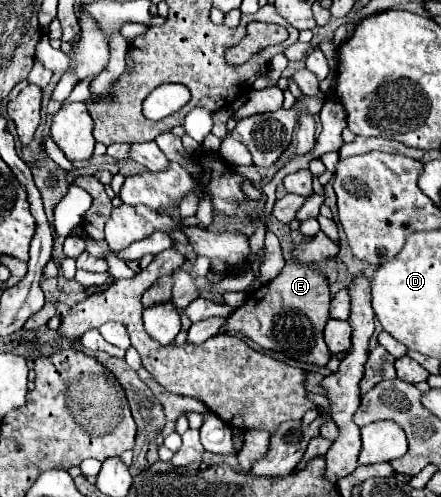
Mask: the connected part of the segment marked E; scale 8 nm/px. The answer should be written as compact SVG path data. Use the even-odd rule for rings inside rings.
M290 262L272 282L254 290L254 296L250 292L246 304L236 308L226 318L226 324L218 332L224 334L228 330L244 330L244 334L250 336L250 340L262 348L284 352L294 360L324 366L330 360L330 352L328 346L324 344L322 334L328 318L330 318L330 292L326 276L312 266Z

